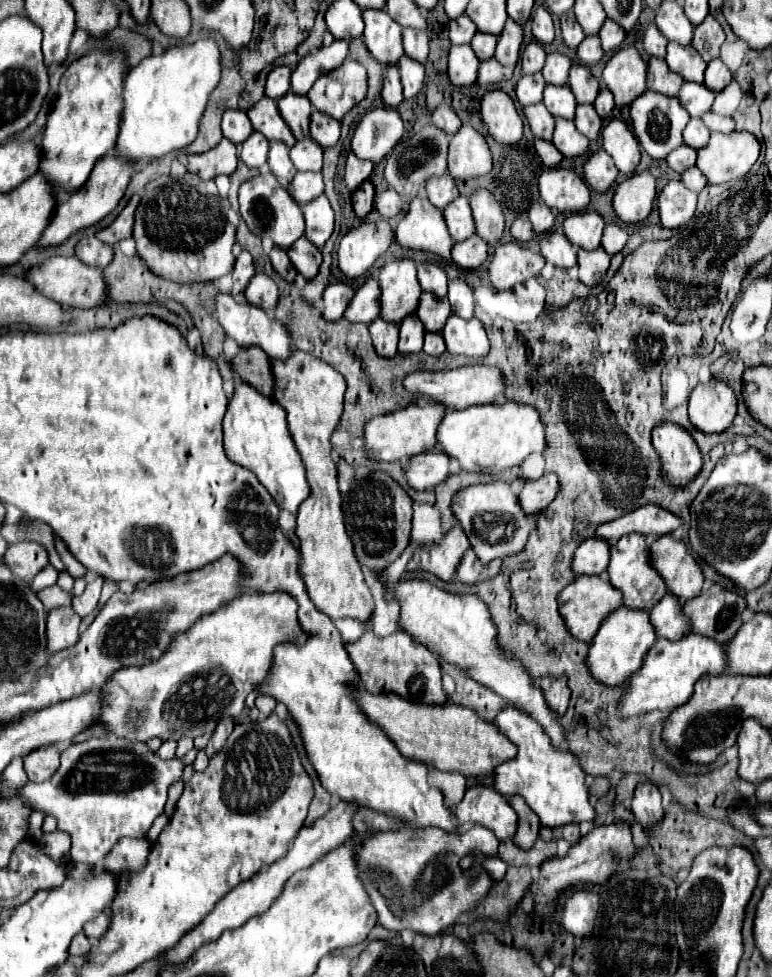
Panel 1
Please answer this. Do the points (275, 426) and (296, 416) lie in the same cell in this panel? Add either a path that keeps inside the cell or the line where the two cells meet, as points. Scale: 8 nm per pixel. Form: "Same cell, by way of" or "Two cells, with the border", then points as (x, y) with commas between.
Two cells, with the border (271, 397), (286, 411), (289, 435), (304, 463), (306, 478), (311, 488), (310, 497), (304, 501)

